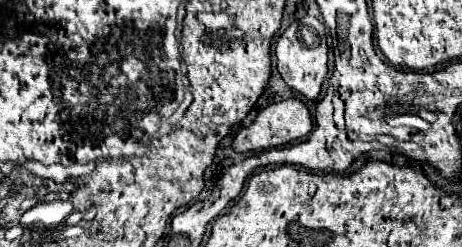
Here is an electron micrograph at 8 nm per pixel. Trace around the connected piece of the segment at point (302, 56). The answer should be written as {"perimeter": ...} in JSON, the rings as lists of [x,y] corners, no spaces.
{"perimeter":[[[306,16],[302,20],[294,20],[284,34],[280,36],[276,44],[276,56],[278,56],[278,72],[284,78],[284,82],[302,94],[306,100],[316,100],[322,88],[322,82],[326,78],[326,64],[328,64],[328,38],[326,28],[320,20]]]}

